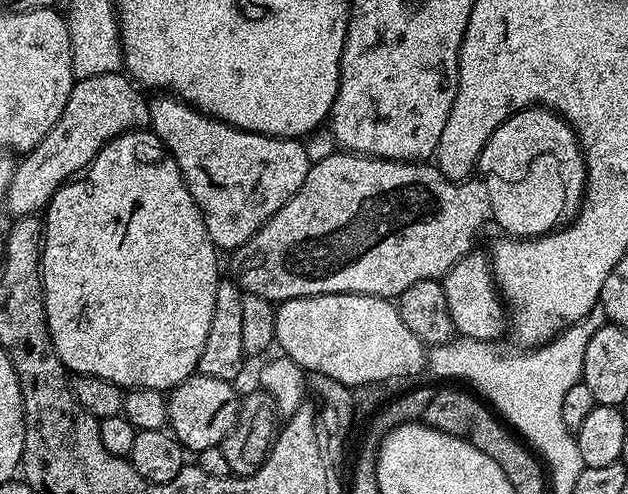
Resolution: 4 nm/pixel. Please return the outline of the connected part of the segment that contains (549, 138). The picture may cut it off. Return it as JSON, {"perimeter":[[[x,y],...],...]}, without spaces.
{"perimeter":[[[533,106],[524,108],[507,116],[490,134],[486,146],[480,151],[480,156],[474,161],[474,171],[467,178],[457,182],[449,180],[440,173],[440,169],[428,162],[401,162],[399,160],[377,160],[374,156],[361,156],[347,150],[336,150],[333,156],[324,156],[320,161],[309,167],[304,185],[293,194],[276,213],[254,233],[249,240],[231,253],[232,272],[237,284],[249,296],[261,296],[273,302],[283,302],[302,298],[303,296],[321,296],[322,294],[338,294],[353,292],[359,296],[382,296],[385,298],[400,297],[408,287],[423,280],[439,281],[468,252],[477,247],[476,235],[484,228],[487,220],[497,220],[512,238],[535,238],[547,236],[561,223],[560,215],[568,204],[568,184],[564,181],[564,168],[584,168],[584,153],[580,151],[580,142],[576,131],[568,125],[563,116],[551,108]]]}

